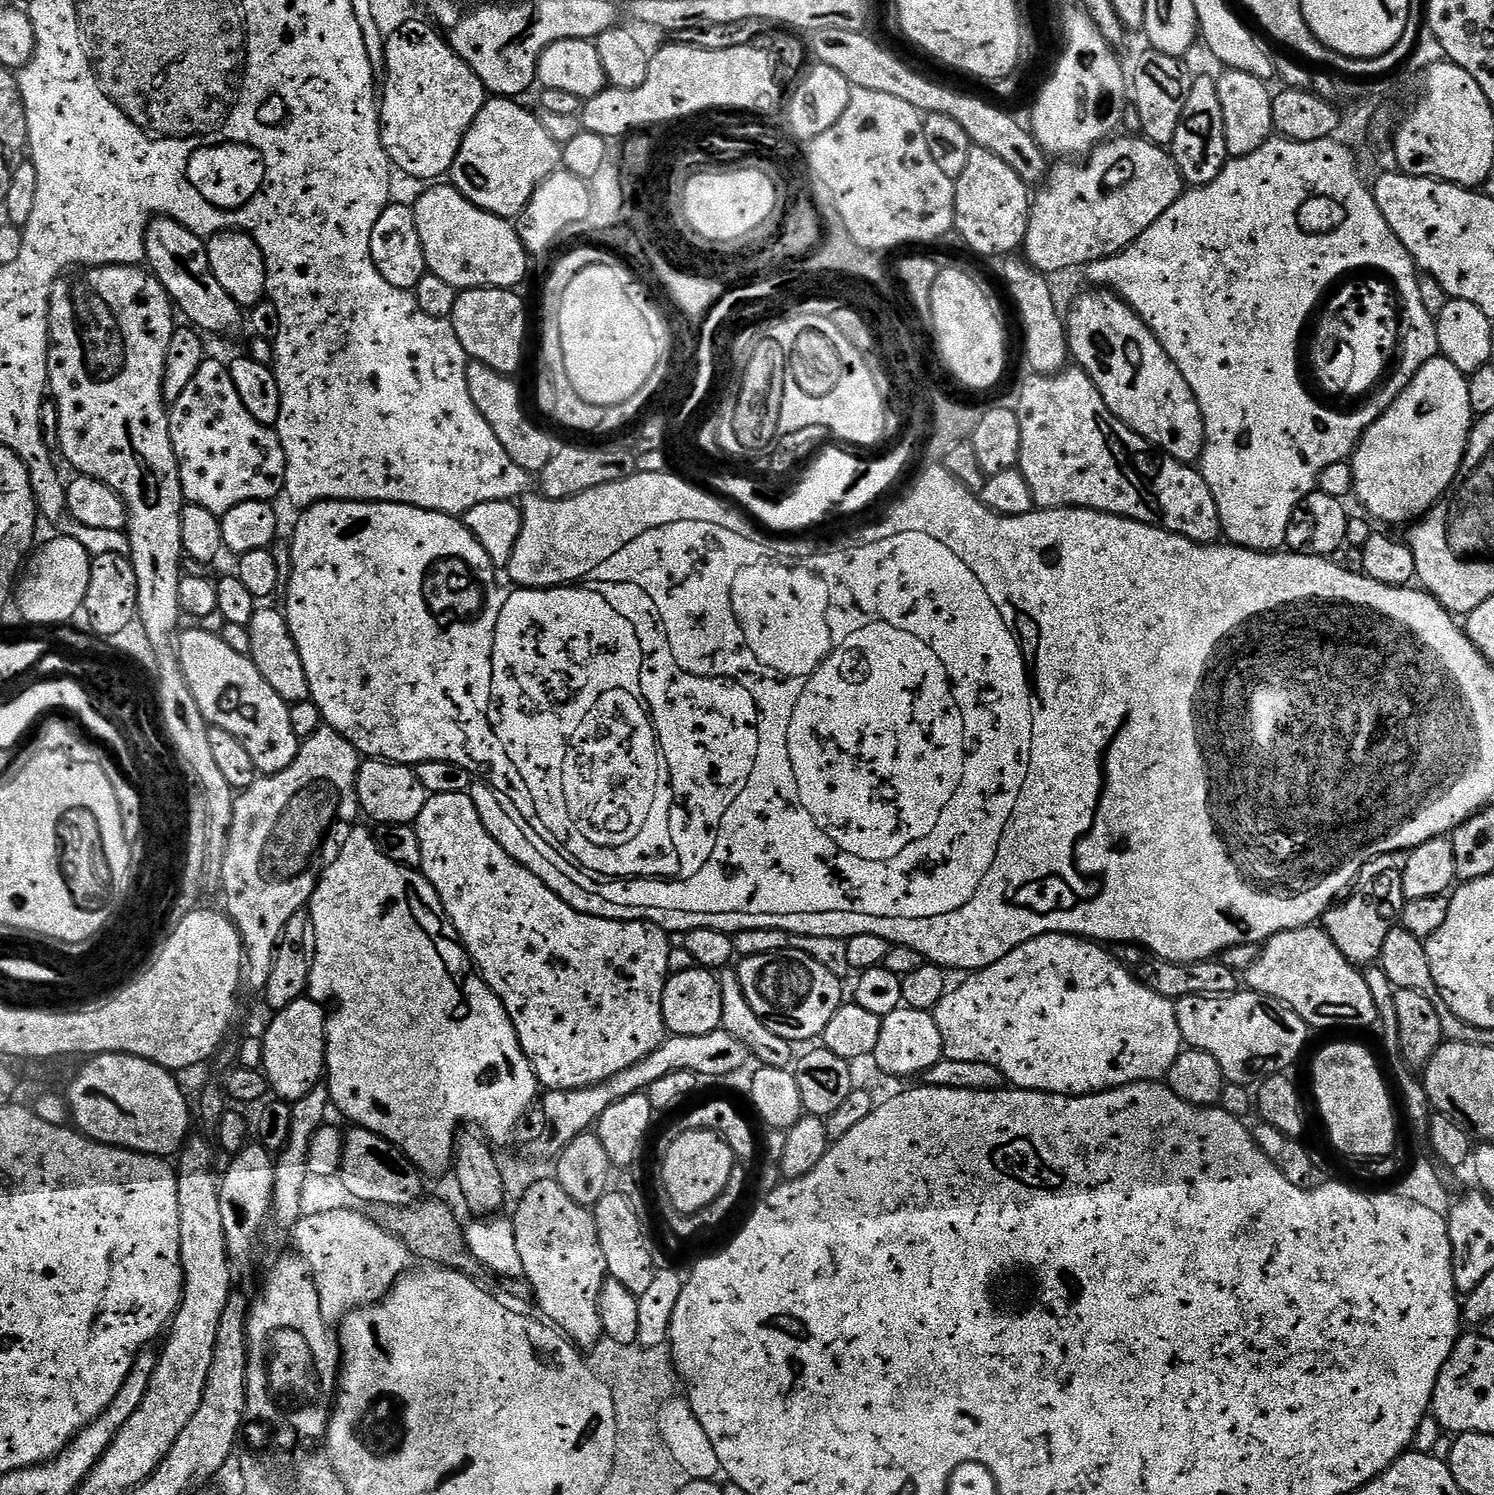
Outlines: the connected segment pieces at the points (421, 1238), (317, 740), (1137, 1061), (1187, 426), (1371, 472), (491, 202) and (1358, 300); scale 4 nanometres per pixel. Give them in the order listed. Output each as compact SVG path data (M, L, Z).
M438 1198L419 1206L390 1206L386 1203L372 1203L368 1206L368 1215L376 1225L382 1225L391 1236L400 1238L413 1251L419 1250L422 1259L427 1263L438 1264L441 1267L455 1268L473 1278L485 1273L484 1264L479 1263L472 1255L465 1240L462 1223L456 1218L451 1206Z
M321 726L311 737L305 739L300 745L300 752L294 758L294 762L290 762L290 766L286 766L286 770L281 772L273 772L271 774L261 775L253 782L250 787L243 789L235 797L235 805L233 808L233 825L229 830L229 849L226 852L225 865L221 875L222 892L228 895L227 915L230 917L236 929L239 932L248 932L248 945L244 948L252 948L252 972L243 972L243 983L252 980L252 985L247 987L247 991L252 994L263 993L266 982L270 978L270 970L274 966L274 958L276 950L280 947L280 941L284 934L284 928L290 922L290 918L294 918L294 914L301 911L311 901L316 883L320 880L320 875L327 870L329 864L333 864L338 858L340 849L344 843L346 833L349 831L352 819L357 815L361 815L360 799L356 793L356 779L360 773L360 765L362 757L357 752L356 747L344 737L341 732L327 726Z
M1048 932L1044 936L1034 938L1006 954L989 968L979 969L965 975L960 985L953 987L938 1002L934 1015L940 1033L944 1039L944 1055L949 1060L958 1062L986 1062L994 1066L1015 1085L1016 1088L1026 1088L1030 1092L1053 1092L1063 1096L1088 1096L1091 1092L1105 1092L1111 1088L1121 1088L1127 1084L1142 1084L1145 1082L1160 1082L1168 1075L1168 1071L1179 1058L1184 1044L1184 1036L1178 1026L1178 1014L1173 1001L1149 988L1147 984L1136 980L1107 952L1107 947L1087 938L1070 936L1063 932Z
M1112 290L1092 291L1096 292L1082 293L1073 302L1072 313L1067 313L1066 316L1068 351L1071 359L1092 377L1114 415L1120 417L1129 428L1175 460L1195 465L1204 455L1204 415L1196 395L1192 393L1184 375L1180 373L1180 367L1168 355L1159 338L1153 334L1151 326L1127 301Z
M1437 354L1425 360L1420 369L1411 373L1402 394L1398 394L1395 402L1364 431L1364 437L1356 445L1356 450L1350 457L1356 483L1355 499L1360 499L1365 510L1384 524L1411 525L1417 517L1408 510L1428 513L1456 483L1460 467L1464 465L1464 456L1468 453L1473 423L1472 386L1469 377L1460 372L1454 362L1445 360L1443 355Z
M492 98L464 136L455 167L464 175L458 187L466 199L495 216L516 218L527 209L537 188L561 164L561 145L557 137L548 133L542 120L527 112L515 99Z
M1348 284L1330 300L1327 301L1328 309L1319 313L1320 321L1318 316L1315 321L1316 333L1312 336L1312 368L1316 371L1316 380L1326 391L1333 392L1336 396L1363 397L1381 383L1380 375L1388 364L1388 355L1391 354L1392 347L1395 344L1397 347L1398 344L1398 333L1402 328L1401 317L1400 320L1396 317L1395 302L1384 292L1372 292L1368 284L1362 285L1361 288Z

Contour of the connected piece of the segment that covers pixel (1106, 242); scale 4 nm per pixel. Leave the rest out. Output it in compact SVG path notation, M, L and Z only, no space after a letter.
M1125 134L1117 135L1115 138L1104 141L1097 148L1093 148L1090 155L1083 162L1072 162L1076 164L1060 164L1049 171L1040 193L1035 193L1034 203L1032 206L1032 218L1028 222L1028 230L1026 238L1022 245L1023 252L1025 251L1027 263L1033 268L1045 274L1053 274L1052 272L1064 272L1067 268L1080 268L1083 266L1091 266L1096 260L1104 260L1108 256L1117 256L1124 248L1131 246L1141 234L1146 230L1150 230L1150 226L1154 226L1154 222L1158 222L1158 218L1162 218L1162 214L1166 214L1166 210L1170 210L1170 206L1174 206L1177 198L1184 195L1186 185L1184 175L1180 173L1176 161L1172 159L1171 151L1165 150L1161 145L1152 143L1147 138L1136 136L1124 136Z

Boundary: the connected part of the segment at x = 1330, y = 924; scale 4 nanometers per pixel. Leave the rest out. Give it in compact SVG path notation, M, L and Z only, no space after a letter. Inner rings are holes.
M1399 871L1384 872L1365 896L1349 895L1348 901L1337 902L1322 917L1322 926L1345 957L1357 966L1379 961L1386 934L1401 919L1406 903L1404 878Z

